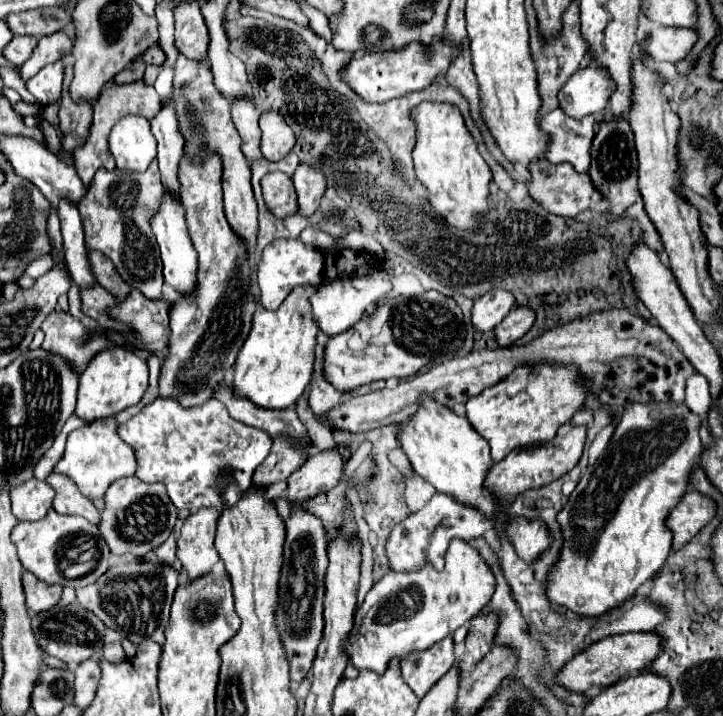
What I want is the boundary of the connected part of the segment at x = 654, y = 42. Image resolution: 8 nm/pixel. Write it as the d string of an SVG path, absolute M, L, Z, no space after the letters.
M660 27L650 31L644 51L648 51L648 55L654 57L656 61L678 63L690 55L696 41L698 41L698 33L694 29Z

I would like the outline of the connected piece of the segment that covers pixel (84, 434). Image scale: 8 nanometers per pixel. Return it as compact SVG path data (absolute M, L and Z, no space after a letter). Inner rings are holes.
M108 417L72 431L66 441L66 451L54 467L56 473L64 473L72 477L78 489L82 491L82 495L92 501L102 499L104 491L112 481L120 477L130 477L136 473L136 453L128 447L128 443L120 439L116 429L118 429L116 421Z

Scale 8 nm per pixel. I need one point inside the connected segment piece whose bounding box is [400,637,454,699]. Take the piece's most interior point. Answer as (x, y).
(422, 669)

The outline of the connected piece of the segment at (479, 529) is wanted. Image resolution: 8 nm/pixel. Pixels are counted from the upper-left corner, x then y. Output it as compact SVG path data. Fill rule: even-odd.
M436 493L420 511L408 515L404 521L394 525L388 537L386 553L394 571L412 571L424 563L442 567L444 565L442 555L446 553L450 539L460 537L464 541L470 541L474 537L482 537L492 527L494 523L488 521L484 515L480 515L476 509L464 507L444 493Z

